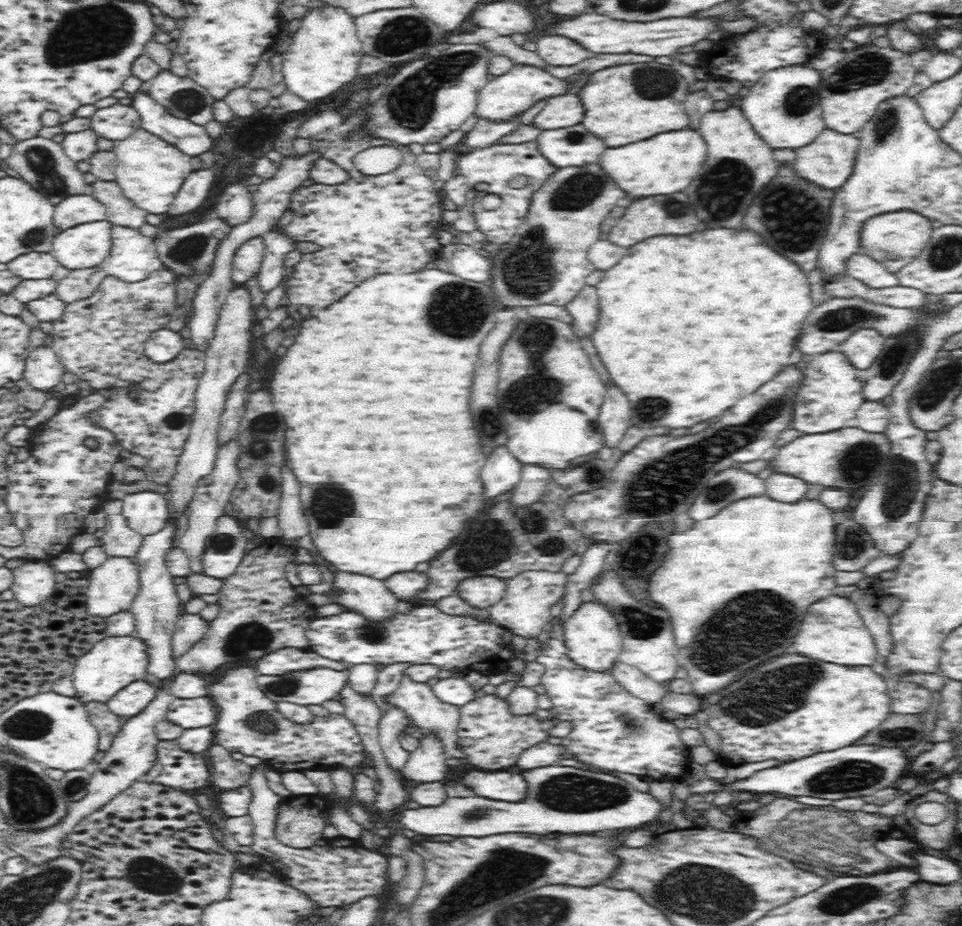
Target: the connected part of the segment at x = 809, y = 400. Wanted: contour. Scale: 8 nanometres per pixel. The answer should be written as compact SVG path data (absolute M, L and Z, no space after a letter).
M839 351L816 356L814 360L803 360L804 384L796 396L794 416L790 428L799 430L802 435L826 434L842 430L847 422L856 416L864 402L861 393L859 372Z

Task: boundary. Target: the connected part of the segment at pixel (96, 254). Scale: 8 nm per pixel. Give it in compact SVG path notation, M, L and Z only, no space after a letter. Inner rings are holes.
M100 220L64 229L54 237L50 254L70 270L98 266L111 250L112 226Z

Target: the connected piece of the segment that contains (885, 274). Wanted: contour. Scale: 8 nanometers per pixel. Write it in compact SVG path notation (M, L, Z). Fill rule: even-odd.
M866 253L855 254L847 260L847 275L866 288L882 290L899 285L898 277L889 271L881 262L874 260Z

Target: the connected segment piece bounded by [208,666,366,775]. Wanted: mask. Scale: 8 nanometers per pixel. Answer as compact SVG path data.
M234 666L218 674L208 685L209 699L216 712L213 725L213 744L223 746L228 752L262 758L278 774L307 771L312 768L344 765L353 770L363 766L366 757L362 740L345 714L329 714L328 718L316 716L308 727L299 727L286 720L257 684L254 668Z

